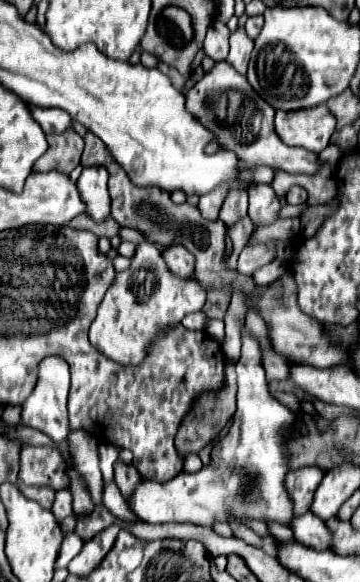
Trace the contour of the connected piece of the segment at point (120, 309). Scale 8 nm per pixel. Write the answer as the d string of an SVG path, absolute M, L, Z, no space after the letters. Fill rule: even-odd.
M145 241L137 247L131 267L123 273L117 273L113 287L109 287L97 317L91 323L89 341L109 359L135 365L145 357L145 347L149 347L149 339L153 339L157 331L177 325L187 313L201 311L203 305L205 289L195 279L183 279L169 271L157 249L153 249L153 243Z

